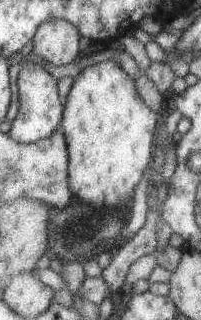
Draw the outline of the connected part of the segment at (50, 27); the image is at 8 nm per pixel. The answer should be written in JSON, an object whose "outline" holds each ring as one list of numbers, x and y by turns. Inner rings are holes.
{"outline":[[50,19,40,23,33,37,33,56,53,65,73,63,81,51,79,30,66,19]]}

